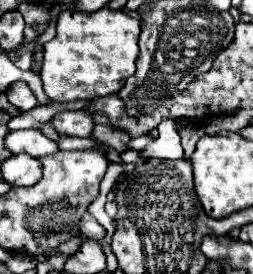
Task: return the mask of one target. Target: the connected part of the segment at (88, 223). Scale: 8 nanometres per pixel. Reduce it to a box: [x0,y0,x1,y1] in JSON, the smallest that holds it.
[81,213,107,239]

